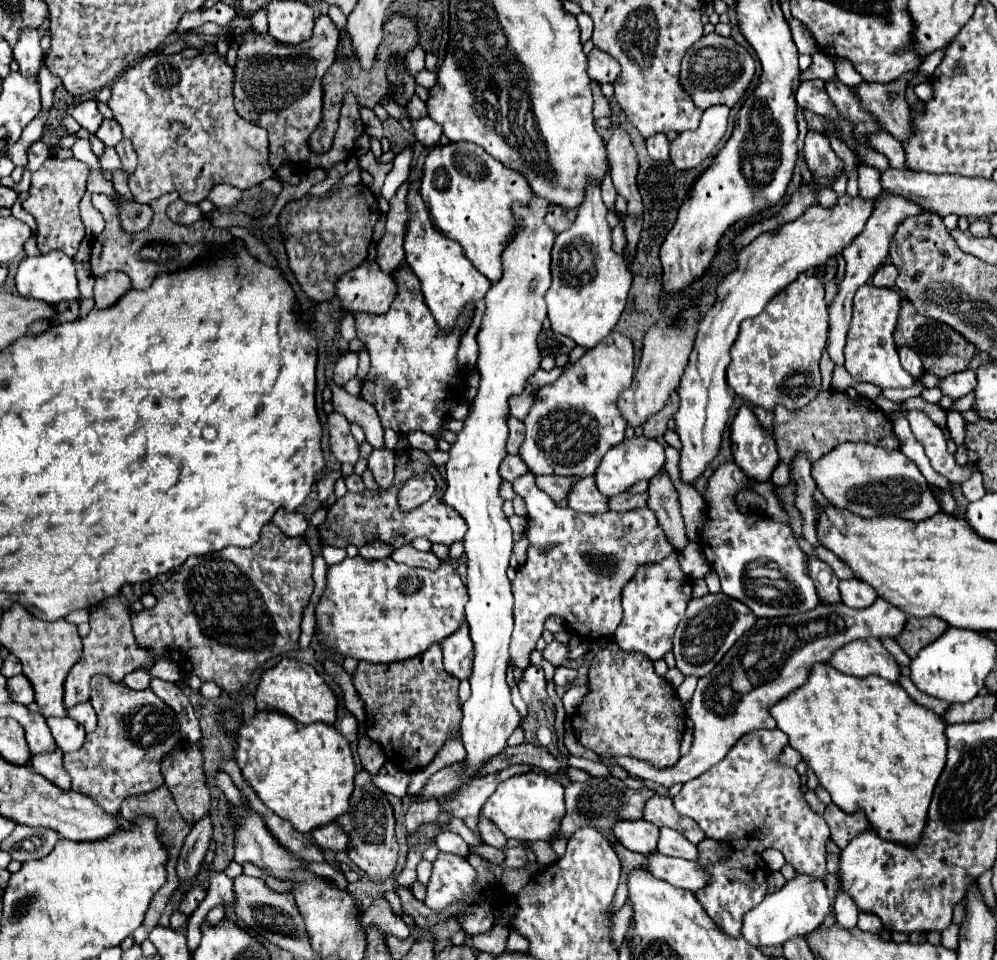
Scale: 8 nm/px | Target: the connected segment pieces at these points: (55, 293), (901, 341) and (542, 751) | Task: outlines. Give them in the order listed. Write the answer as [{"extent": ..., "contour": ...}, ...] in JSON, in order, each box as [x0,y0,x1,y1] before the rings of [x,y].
[{"extent":[15,252,79,304],"contour":[[[49,252],[21,260],[15,288],[25,298],[45,300],[49,304],[79,298],[73,260],[63,252]]]},{"extent":[893,300,975,378],"contour":[[[909,300],[901,302],[899,320],[897,320],[897,328],[893,332],[893,340],[895,340],[897,348],[909,346],[911,350],[915,350],[923,362],[925,372],[935,374],[937,378],[945,378],[949,374],[967,370],[973,356],[975,356],[975,346],[969,344],[963,336],[959,336],[959,332],[955,332],[953,328],[949,328],[943,322],[937,322],[933,318],[925,318],[921,314],[917,314]]]},{"extent":[479,742,561,776],"contour":[[[523,742],[521,746],[507,746],[507,748],[503,748],[503,752],[499,756],[493,756],[491,760],[487,760],[487,764],[483,764],[483,772],[479,772],[479,776],[505,770],[513,764],[527,764],[531,768],[541,768],[547,774],[557,774],[561,770],[559,760],[553,754],[549,754],[547,748],[537,746],[533,742]]]}]

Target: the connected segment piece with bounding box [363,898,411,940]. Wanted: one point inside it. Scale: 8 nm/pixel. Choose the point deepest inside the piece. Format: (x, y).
(379, 913)

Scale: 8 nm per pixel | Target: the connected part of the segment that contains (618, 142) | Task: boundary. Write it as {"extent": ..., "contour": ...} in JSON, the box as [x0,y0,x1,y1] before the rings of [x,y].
{"extent":[607,126,643,218],"contour":[[[617,126],[613,128],[613,136],[607,144],[607,152],[609,152],[609,162],[611,162],[611,176],[613,176],[613,184],[617,188],[617,192],[627,200],[627,216],[635,216],[641,218],[643,212],[643,204],[641,204],[641,194],[637,190],[635,184],[635,176],[637,176],[637,158],[635,158],[635,150],[631,146],[629,136],[619,130]]]}

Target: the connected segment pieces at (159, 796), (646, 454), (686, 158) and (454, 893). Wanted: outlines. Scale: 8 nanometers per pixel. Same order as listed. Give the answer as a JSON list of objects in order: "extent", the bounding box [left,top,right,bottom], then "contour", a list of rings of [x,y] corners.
[{"extent":[119,786,189,858],"contour":[[[161,786],[155,792],[129,796],[127,800],[123,800],[119,812],[129,822],[141,814],[155,818],[159,824],[159,832],[163,836],[163,842],[167,844],[167,848],[173,854],[171,858],[179,856],[179,850],[181,850],[183,840],[187,836],[189,824],[179,816],[177,806],[175,806],[173,796],[167,790],[167,786]]]},{"extent":[595,436,665,496],"contour":[[[631,436],[603,456],[599,468],[595,470],[595,486],[599,492],[603,492],[603,496],[615,496],[629,490],[639,480],[651,480],[659,472],[659,468],[663,468],[663,464],[665,452],[659,442],[645,436]]]},{"extent":[671,106,727,170],"contour":[[[711,106],[703,112],[699,128],[683,132],[671,142],[671,162],[677,170],[691,170],[711,156],[717,142],[725,136],[727,116],[727,106]]]},{"extent":[425,854,483,912],"contour":[[[439,854],[439,858],[433,862],[425,904],[433,912],[443,912],[455,902],[473,904],[483,894],[475,882],[477,872],[465,858],[457,858],[455,854]]]}]

